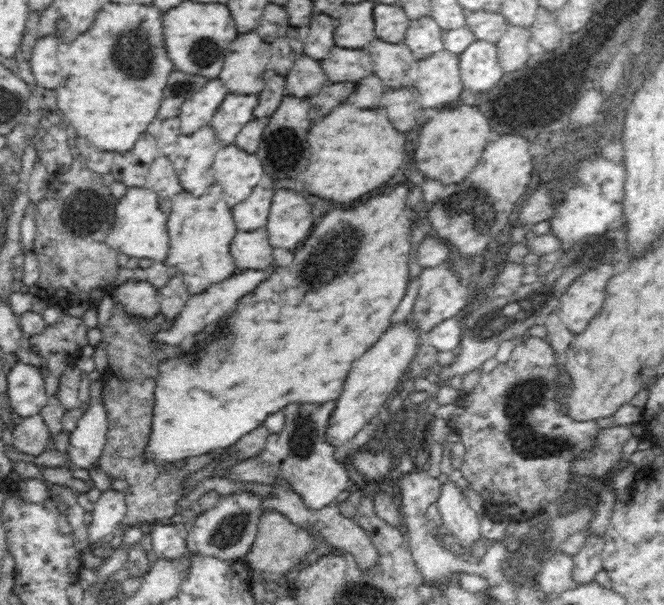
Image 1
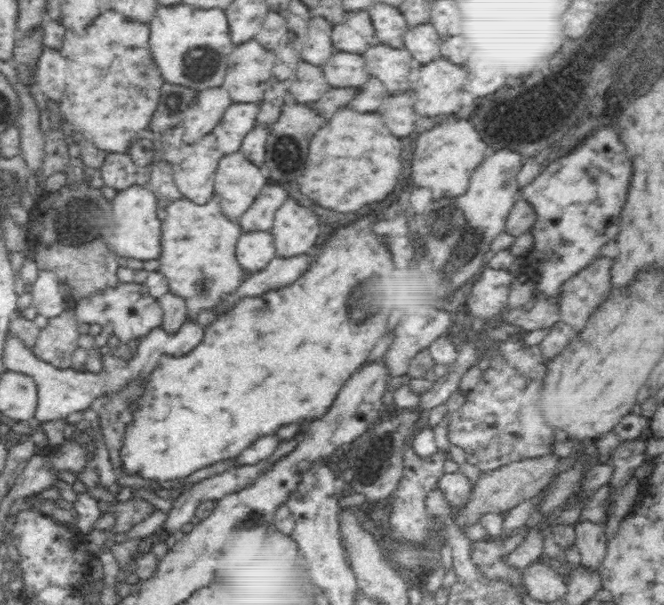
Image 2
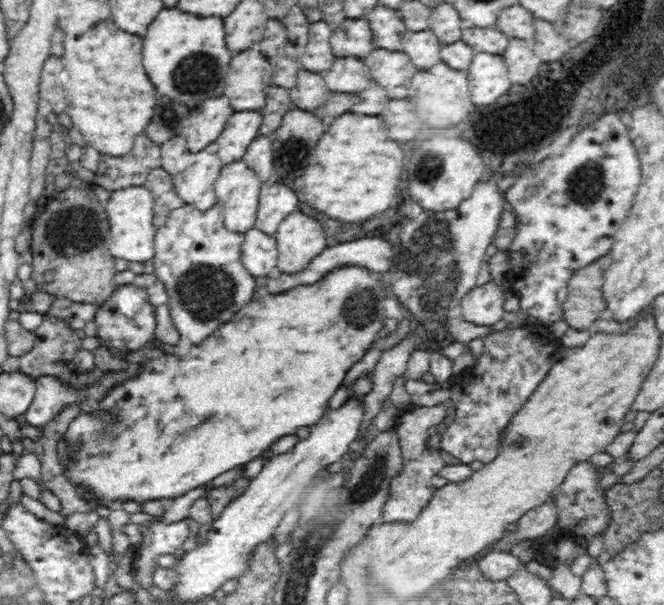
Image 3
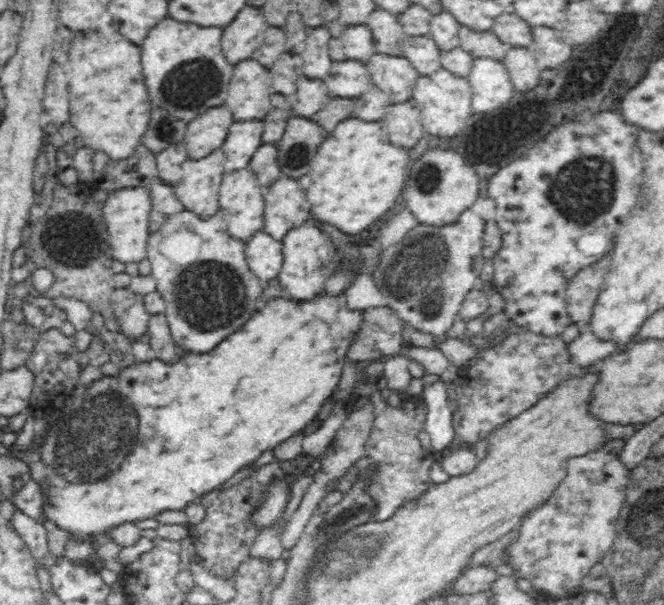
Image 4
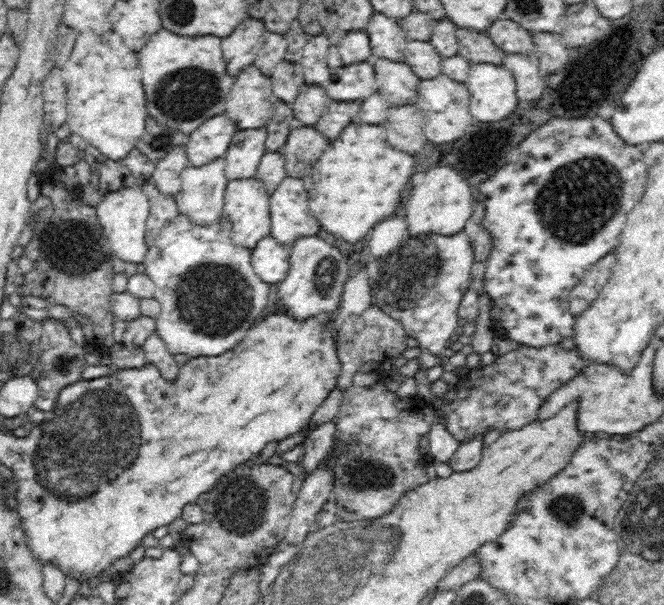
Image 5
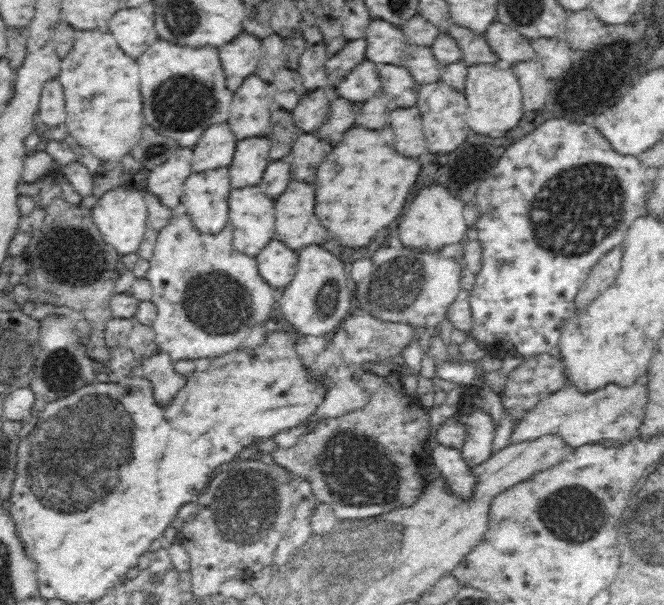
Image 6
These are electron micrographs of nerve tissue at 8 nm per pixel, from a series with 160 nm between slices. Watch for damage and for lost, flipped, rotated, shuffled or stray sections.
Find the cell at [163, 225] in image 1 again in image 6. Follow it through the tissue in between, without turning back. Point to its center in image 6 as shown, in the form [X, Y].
[121, 215]

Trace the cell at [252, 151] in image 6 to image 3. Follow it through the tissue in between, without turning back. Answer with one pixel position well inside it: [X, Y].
[242, 128]

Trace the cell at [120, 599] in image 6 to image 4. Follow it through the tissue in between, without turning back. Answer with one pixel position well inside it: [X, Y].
[150, 585]

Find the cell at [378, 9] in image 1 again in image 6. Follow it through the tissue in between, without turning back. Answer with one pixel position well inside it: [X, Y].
[386, 45]

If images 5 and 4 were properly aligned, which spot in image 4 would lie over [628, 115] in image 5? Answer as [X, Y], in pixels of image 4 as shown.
[628, 115]

